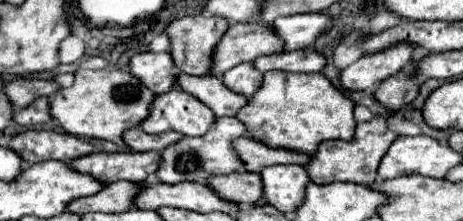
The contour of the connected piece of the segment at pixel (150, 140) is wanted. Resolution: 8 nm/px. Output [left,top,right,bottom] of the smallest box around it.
[124,127,182,151]

